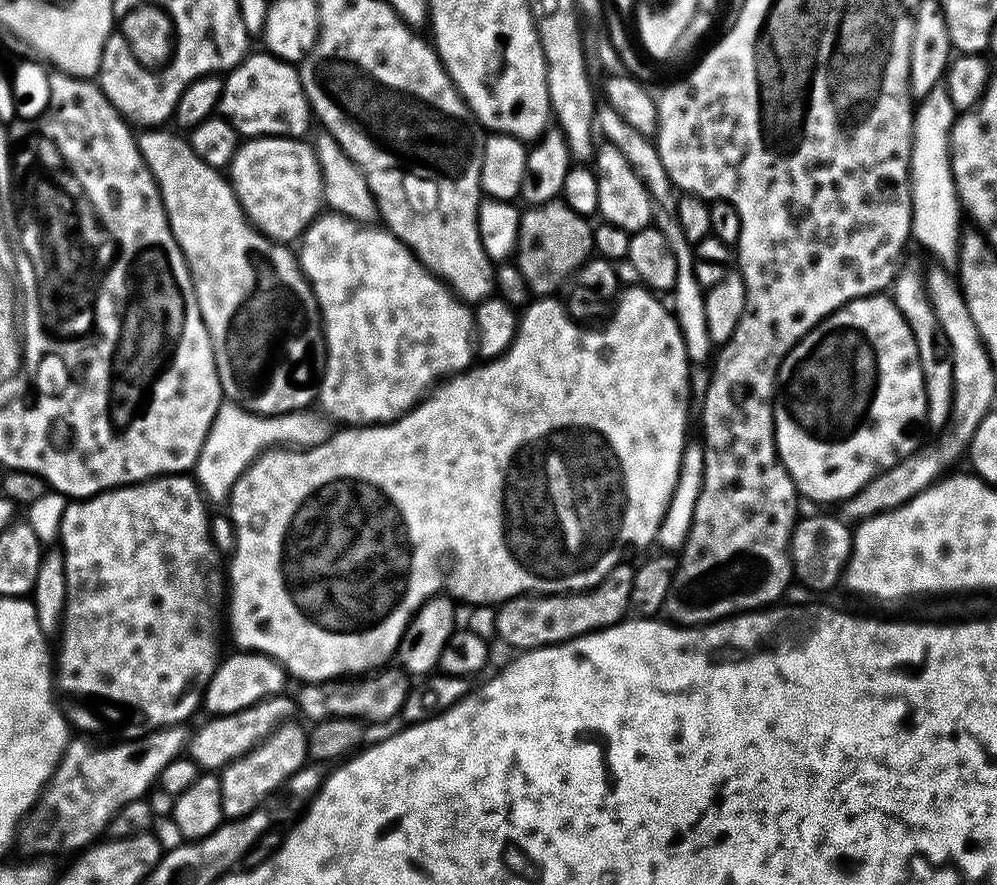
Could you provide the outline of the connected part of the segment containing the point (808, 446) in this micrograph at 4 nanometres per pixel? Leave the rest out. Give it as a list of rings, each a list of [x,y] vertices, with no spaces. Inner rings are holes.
[[[877,294],[875,296],[863,296],[857,300],[843,304],[838,310],[831,312],[826,319],[818,322],[814,330],[810,330],[794,345],[786,354],[786,358],[780,364],[776,375],[776,399],[774,401],[774,422],[776,423],[776,452],[780,455],[780,461],[786,466],[790,478],[796,483],[797,493],[801,497],[809,496],[812,500],[821,500],[824,504],[843,502],[862,486],[866,486],[879,472],[893,468],[898,461],[911,456],[917,451],[916,431],[926,420],[926,390],[922,370],[918,362],[918,350],[914,346],[914,334],[910,334],[910,326],[902,318],[898,306],[888,294]]]

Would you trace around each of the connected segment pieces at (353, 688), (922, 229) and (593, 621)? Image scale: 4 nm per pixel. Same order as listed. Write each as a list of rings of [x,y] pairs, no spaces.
[[[384,666],[371,674],[360,674],[355,678],[337,678],[308,682],[298,697],[298,708],[309,716],[312,722],[347,717],[350,720],[388,720],[399,717],[400,707],[406,702],[410,687],[409,673],[399,666]]]
[[[938,86],[915,105],[912,122],[912,236],[938,256],[944,266],[957,263],[962,235],[962,201],[952,177],[952,154],[948,150],[948,137],[952,135],[957,115],[947,87]]]
[[[621,562],[608,573],[601,584],[583,592],[565,592],[563,594],[525,594],[516,596],[512,600],[503,601],[499,605],[500,621],[496,628],[500,636],[509,644],[512,650],[527,650],[529,648],[545,648],[548,644],[565,644],[567,640],[573,640],[579,636],[585,636],[587,632],[596,632],[600,628],[608,628],[612,624],[619,624],[625,619],[629,611],[632,598],[632,577],[634,575],[633,565]]]

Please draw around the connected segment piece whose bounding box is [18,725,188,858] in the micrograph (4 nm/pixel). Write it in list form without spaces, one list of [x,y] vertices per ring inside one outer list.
[[[172,725],[132,741],[123,741],[117,746],[106,746],[104,750],[92,749],[84,738],[74,738],[65,748],[52,777],[48,779],[40,799],[28,811],[18,829],[18,848],[25,852],[28,858],[52,858],[59,852],[76,852],[87,849],[97,839],[99,832],[103,833],[112,821],[114,813],[127,802],[141,799],[159,779],[161,771],[174,759],[177,759],[185,749],[188,732],[183,725]]]

